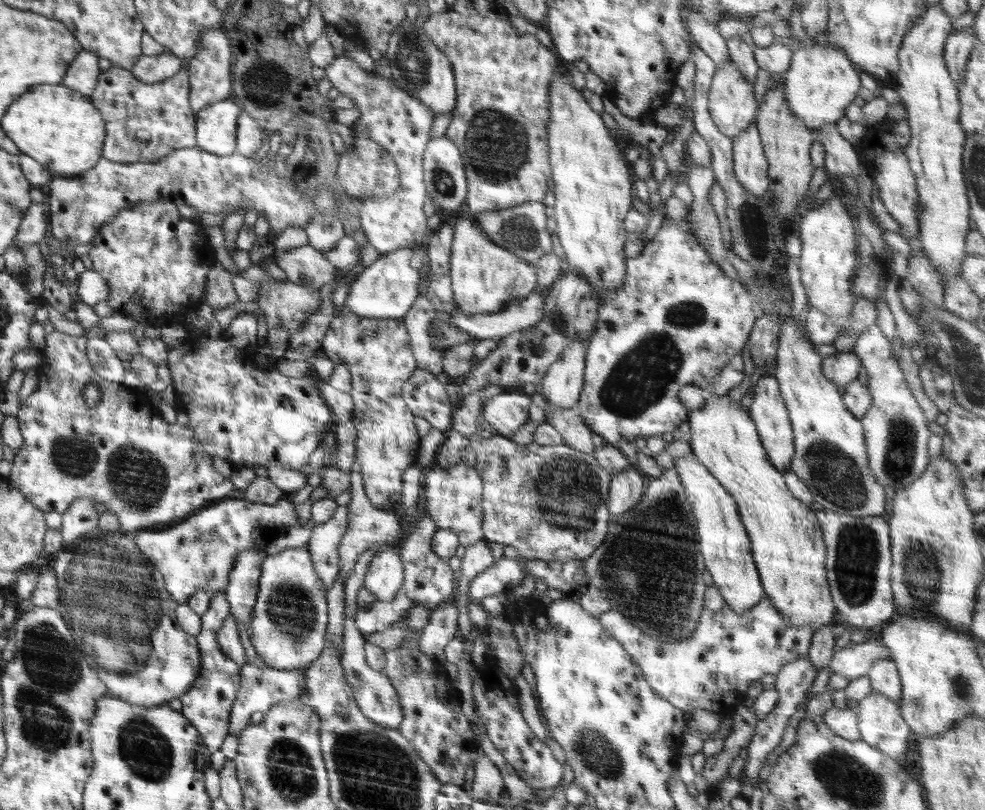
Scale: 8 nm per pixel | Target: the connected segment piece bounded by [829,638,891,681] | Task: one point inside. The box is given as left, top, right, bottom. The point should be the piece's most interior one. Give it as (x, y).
(855, 660)

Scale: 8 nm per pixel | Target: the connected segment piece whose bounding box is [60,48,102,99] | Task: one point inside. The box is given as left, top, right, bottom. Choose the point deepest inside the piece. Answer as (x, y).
(84, 73)

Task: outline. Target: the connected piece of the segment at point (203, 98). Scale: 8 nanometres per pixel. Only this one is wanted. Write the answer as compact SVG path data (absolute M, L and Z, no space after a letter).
M206 29L199 38L197 53L194 53L194 56L186 63L190 81L189 103L194 116L202 108L228 98L232 92L230 64L234 58L230 50L230 42L224 32L226 31Z

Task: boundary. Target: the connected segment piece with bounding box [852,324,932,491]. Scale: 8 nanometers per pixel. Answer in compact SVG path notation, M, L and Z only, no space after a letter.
M876 324L866 328L857 338L852 352L860 358L868 373L868 390L872 404L860 419L866 439L866 454L869 469L878 484L899 491L918 478L928 466L928 449L932 433L904 374L896 360L892 342L886 338Z

